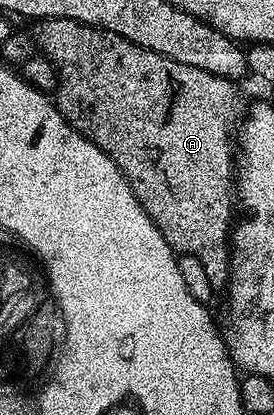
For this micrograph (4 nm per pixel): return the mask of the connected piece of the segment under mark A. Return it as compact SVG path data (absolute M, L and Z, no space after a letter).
M42 18L36 23L37 30L35 29L35 37L37 39L37 49L42 55L51 62L54 68L57 70L57 88L55 91L55 101L57 103L57 110L65 117L67 121L72 124L77 131L80 132L87 140L91 140L91 144L95 144L103 152L107 152L107 156L111 156L111 160L119 168L119 172L127 180L127 184L131 188L131 192L135 192L135 196L139 200L139 204L147 212L147 216L151 216L151 220L155 224L155 228L159 228L159 232L163 236L163 240L167 240L167 244L174 250L178 255L184 256L186 254L189 258L194 258L195 261L201 265L201 270L205 273L205 278L213 286L224 287L228 283L229 276L231 273L231 227L235 222L235 214L233 218L233 202L235 206L235 135L239 130L239 123L243 118L243 106L241 110L241 94L237 91L238 83L232 78L224 78L223 76L215 76L211 72L203 72L203 68L191 68L187 64L179 64L175 60L165 58L161 54L151 52L147 48L142 46L136 46L131 40L127 40L123 36L119 36L115 32L107 32L101 30L98 26L85 26L81 22L75 20L67 20L66 18Z

